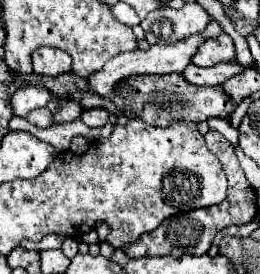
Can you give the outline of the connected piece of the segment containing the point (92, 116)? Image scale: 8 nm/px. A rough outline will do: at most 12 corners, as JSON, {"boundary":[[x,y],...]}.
{"boundary":[[101,108],[83,110],[81,120],[91,128],[109,122],[109,112]]}

